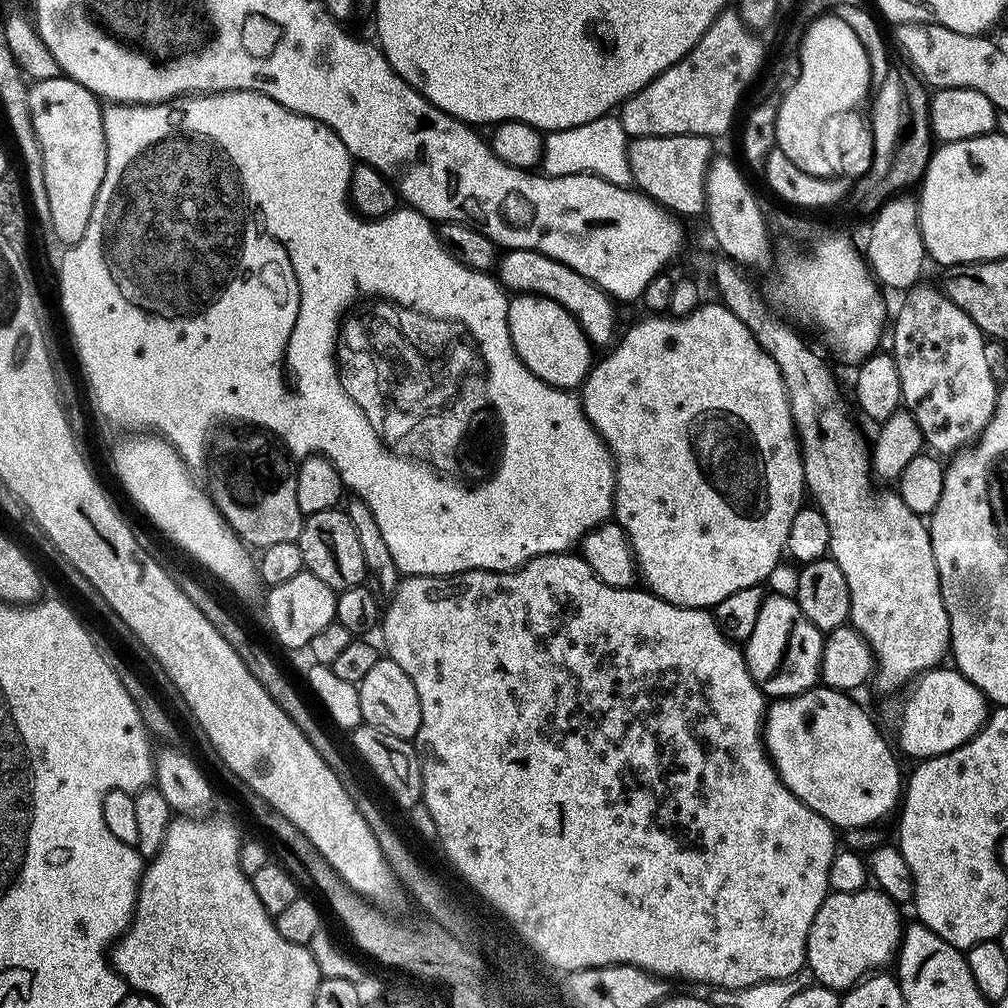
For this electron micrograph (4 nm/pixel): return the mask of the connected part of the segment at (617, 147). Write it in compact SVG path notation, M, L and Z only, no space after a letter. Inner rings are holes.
M609 114L592 119L590 123L564 131L547 133L541 156L543 173L548 176L569 176L574 173L590 173L615 185L629 187L632 175L628 162L628 137L617 115Z

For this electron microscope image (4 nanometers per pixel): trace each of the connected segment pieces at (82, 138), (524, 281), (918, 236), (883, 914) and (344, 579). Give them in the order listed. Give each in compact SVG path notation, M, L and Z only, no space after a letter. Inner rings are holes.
M48 74L29 87L28 105L34 134L42 150L50 222L60 244L71 246L82 242L82 234L86 234L86 226L90 226L94 198L98 198L98 190L106 174L108 140L104 136L102 104L93 92L86 90L86 86L74 82L70 77Z
M510 248L499 257L498 279L509 293L545 296L558 302L558 306L565 308L579 322L592 345L613 343L617 335L615 308L617 305L613 297L603 292L594 282L590 282L590 278L578 274L578 270L570 270L570 266L541 252Z
M899 194L888 198L871 219L872 226L868 242L864 245L864 256L873 276L883 287L905 291L919 283L924 260L928 255L922 238L919 203L915 197Z
M872 886L860 892L833 892L818 906L808 935L806 968L817 985L833 990L853 988L865 976L891 965L900 950L901 909Z
M331 508L306 516L298 543L302 550L305 569L322 578L326 586L330 586L333 590L343 590L365 583L362 546L358 546L358 534L354 534L354 526L350 522L347 511Z

